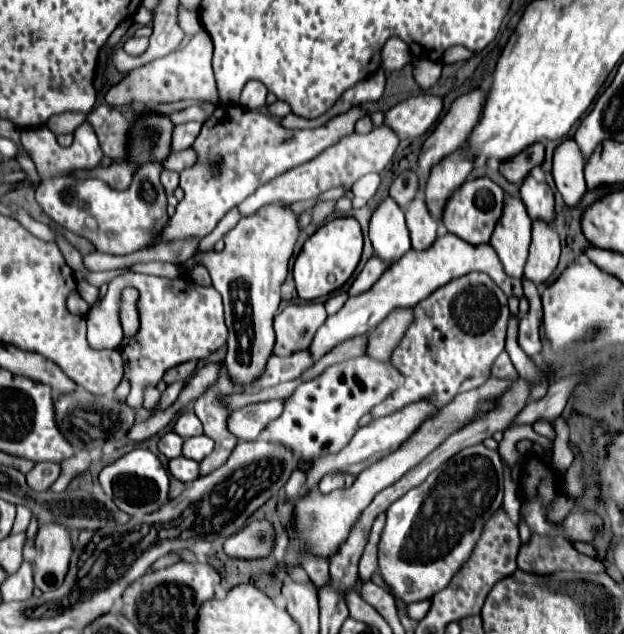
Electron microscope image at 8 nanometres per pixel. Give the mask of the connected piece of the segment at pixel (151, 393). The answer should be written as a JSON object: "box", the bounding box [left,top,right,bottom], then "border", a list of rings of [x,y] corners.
{"box":[142,386,162,412],"border":[[[148,386],[144,392],[146,392],[146,394],[144,394],[142,408],[144,408],[144,410],[152,410],[152,412],[154,412],[154,408],[156,408],[156,406],[158,406],[158,402],[160,402],[162,392],[160,392],[156,386]]]}

